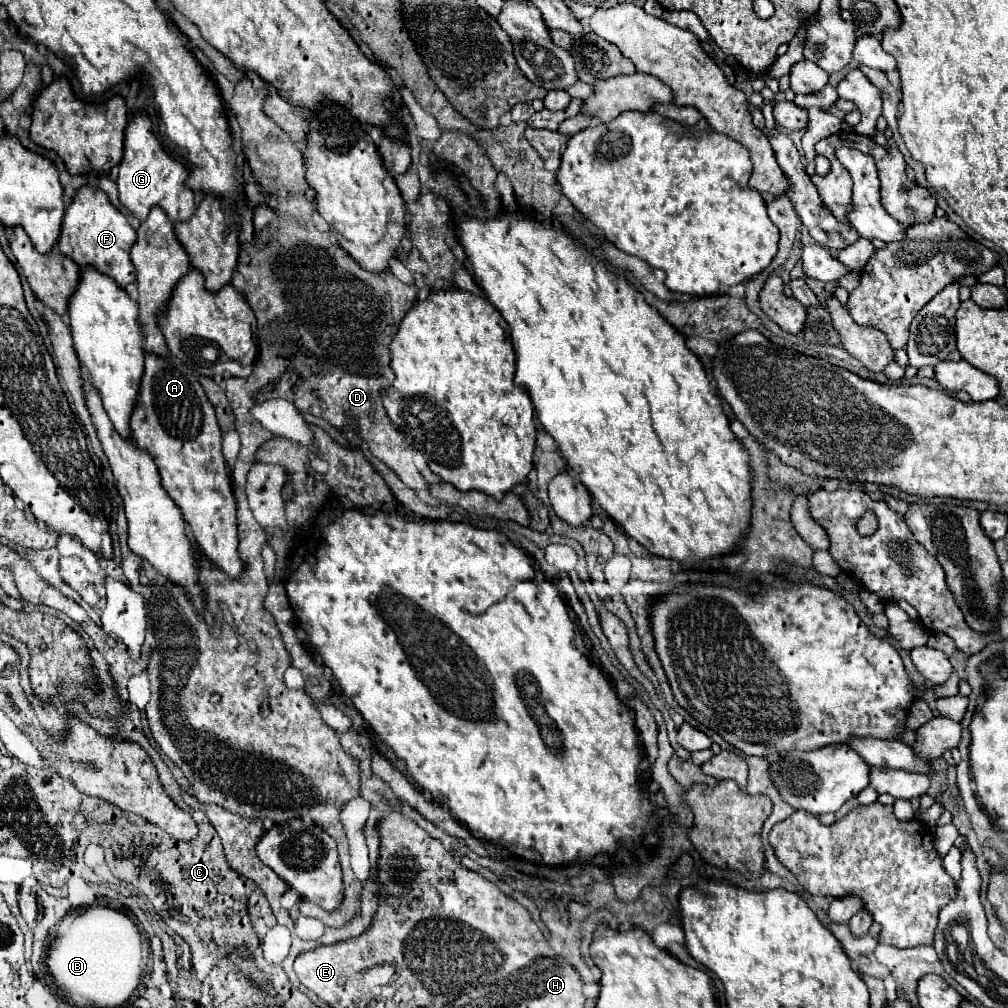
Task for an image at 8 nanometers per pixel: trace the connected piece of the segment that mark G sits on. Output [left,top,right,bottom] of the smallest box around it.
[117,111,195,223]

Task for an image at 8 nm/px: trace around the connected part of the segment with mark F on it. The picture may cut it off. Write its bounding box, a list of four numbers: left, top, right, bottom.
[57,185,135,287]

